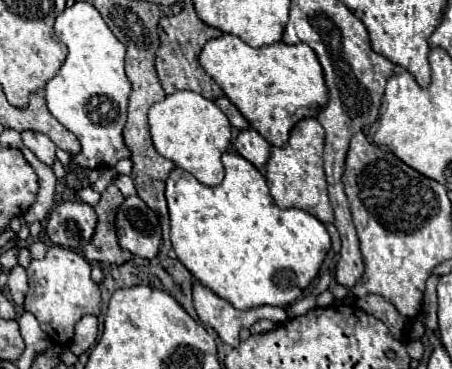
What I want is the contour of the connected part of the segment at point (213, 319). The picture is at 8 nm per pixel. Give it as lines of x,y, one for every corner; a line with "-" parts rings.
200,283
194,285
194,307
200,321
212,327
218,333
218,337
230,347
236,347
240,343
238,341
240,329
254,325
258,319
268,319
274,323
284,323
288,319
286,309
282,307
266,305
266,307
248,309
248,311
234,309
226,299
218,297
216,293
212,293
208,287

